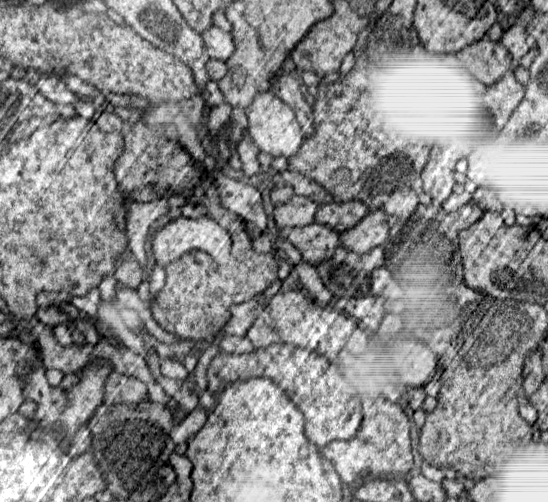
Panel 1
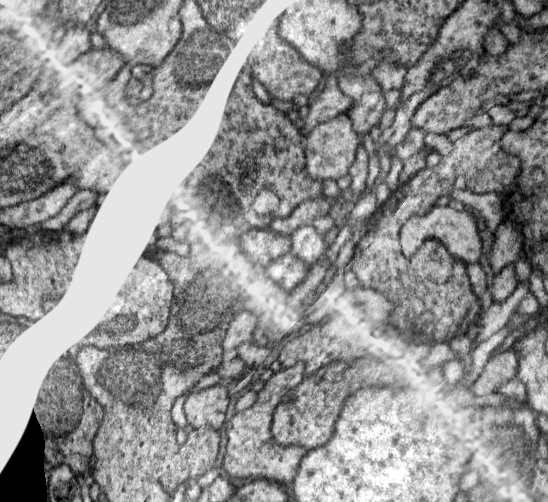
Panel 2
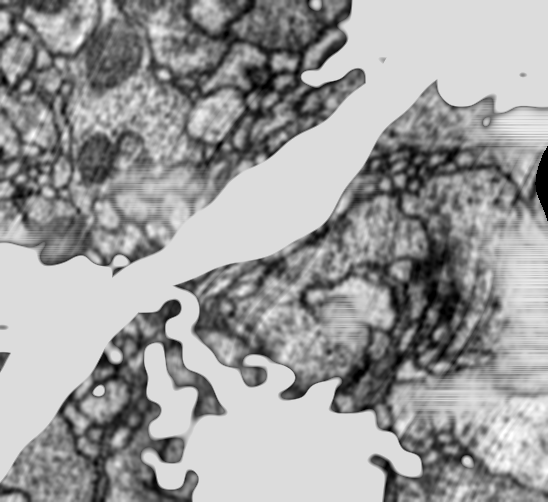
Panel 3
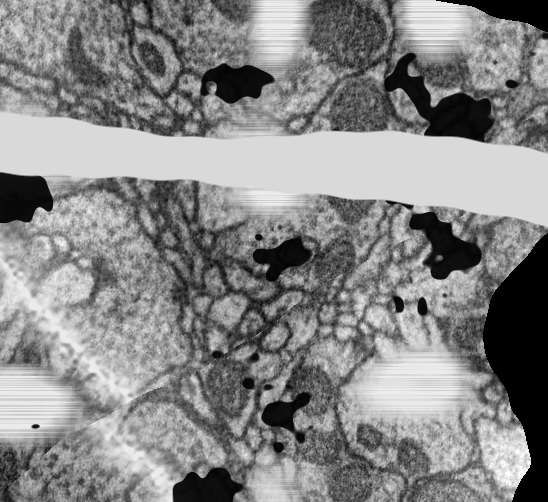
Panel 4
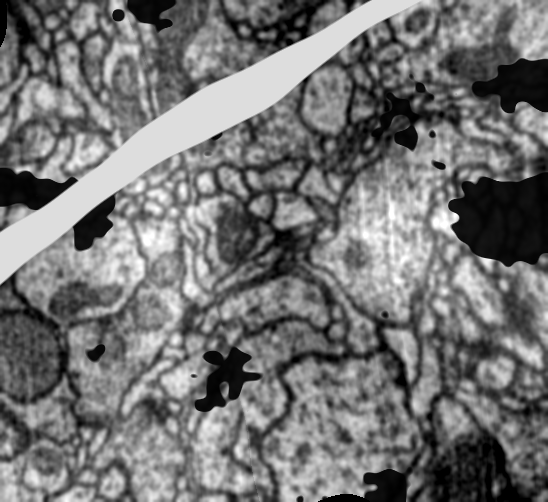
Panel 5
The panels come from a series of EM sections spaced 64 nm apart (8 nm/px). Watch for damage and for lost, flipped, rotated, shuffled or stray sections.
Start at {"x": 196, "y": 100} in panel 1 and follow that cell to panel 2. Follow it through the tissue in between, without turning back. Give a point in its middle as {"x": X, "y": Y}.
{"x": 414, "y": 142}

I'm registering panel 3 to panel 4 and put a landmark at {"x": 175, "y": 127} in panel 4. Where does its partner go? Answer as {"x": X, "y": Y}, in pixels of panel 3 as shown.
{"x": 279, "y": 110}

